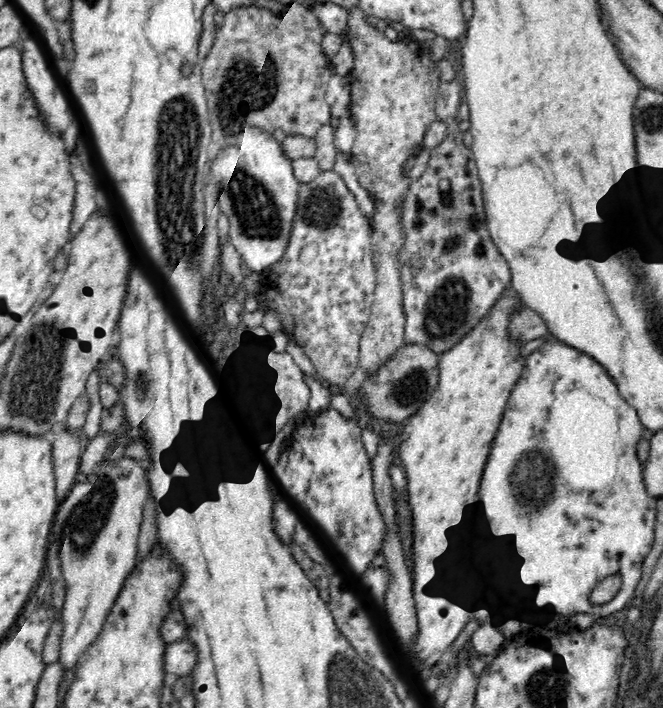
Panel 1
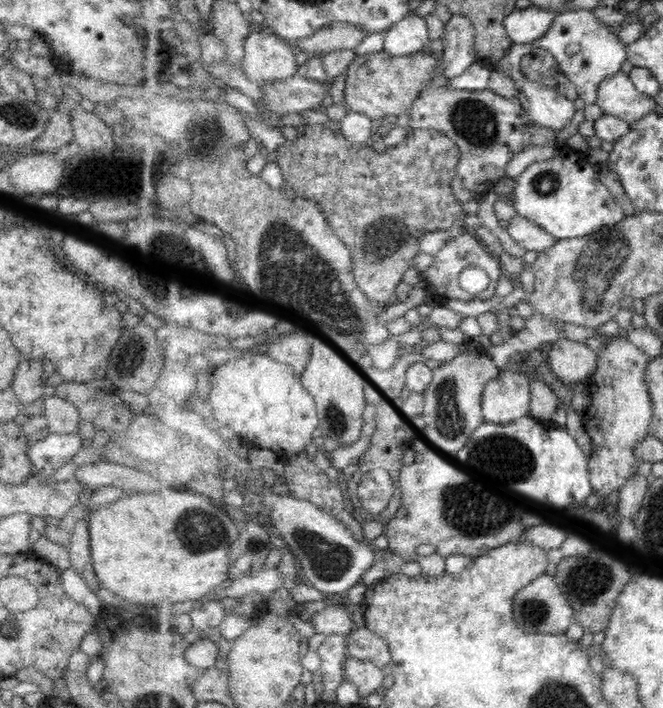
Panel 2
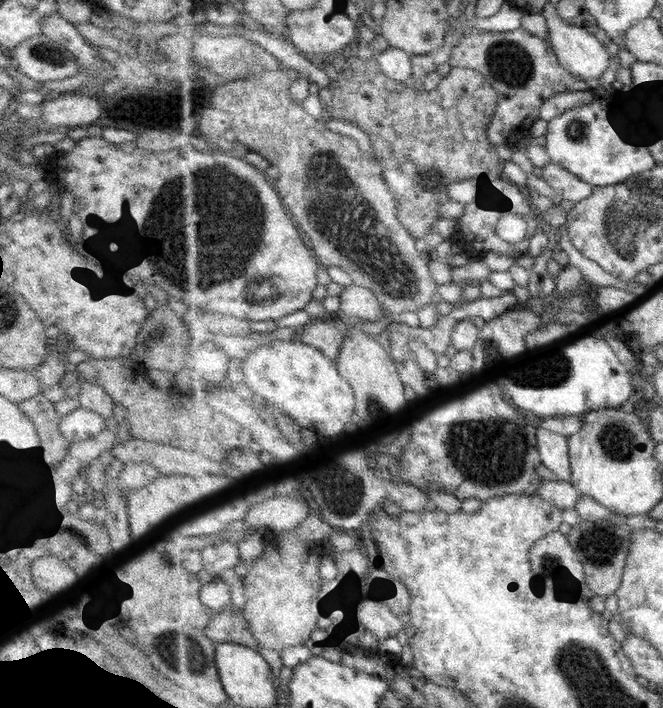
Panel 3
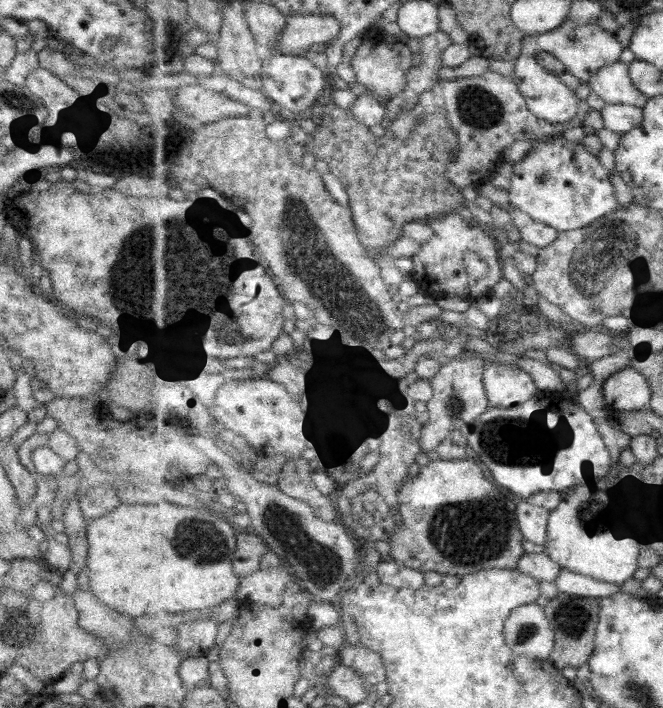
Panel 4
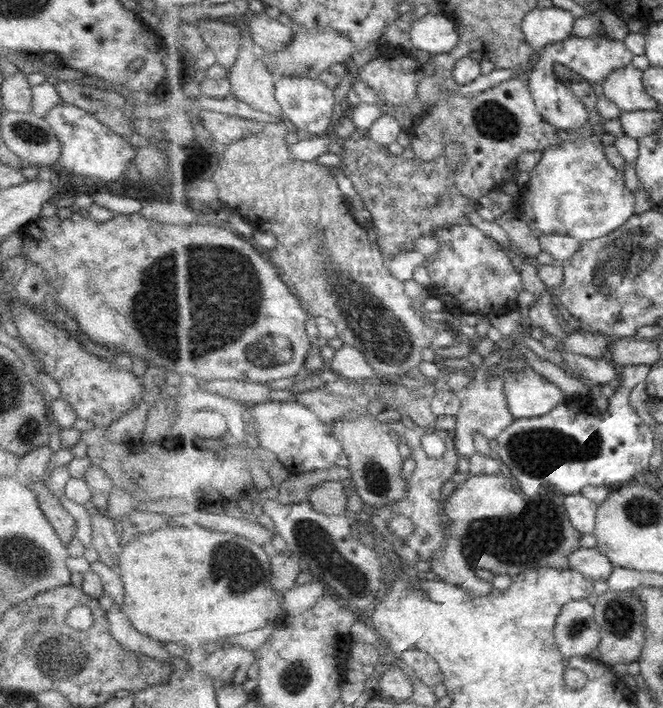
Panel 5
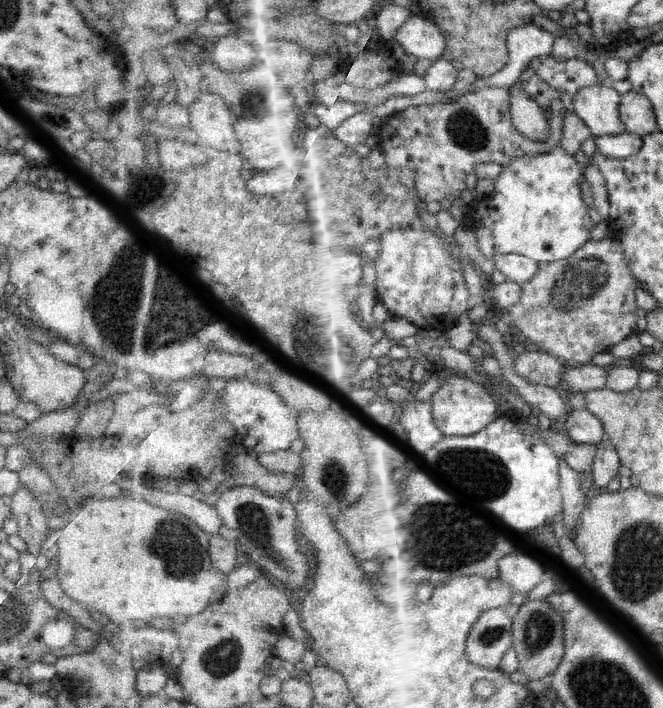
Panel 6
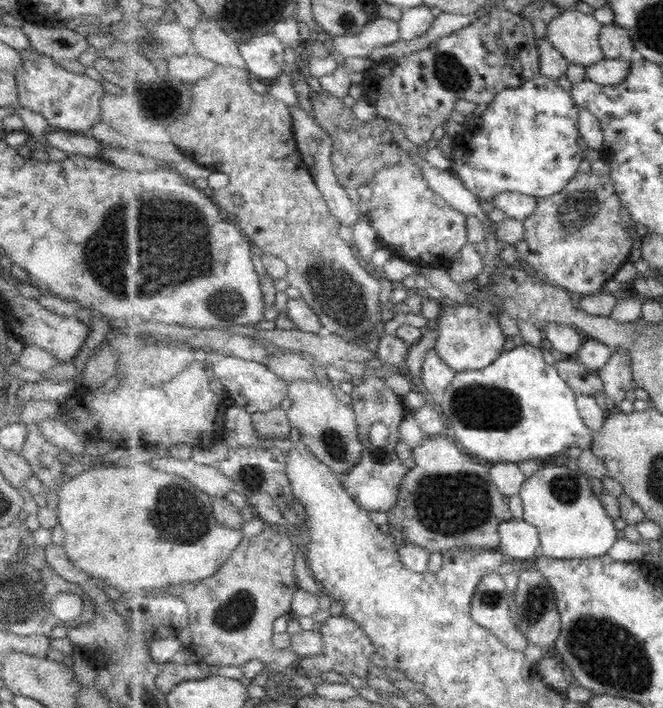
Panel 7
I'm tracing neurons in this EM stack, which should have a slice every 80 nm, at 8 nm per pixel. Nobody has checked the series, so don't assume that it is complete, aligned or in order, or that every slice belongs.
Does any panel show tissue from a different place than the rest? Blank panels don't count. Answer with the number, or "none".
1

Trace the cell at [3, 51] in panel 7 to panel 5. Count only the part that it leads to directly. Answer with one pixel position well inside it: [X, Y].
[15, 95]

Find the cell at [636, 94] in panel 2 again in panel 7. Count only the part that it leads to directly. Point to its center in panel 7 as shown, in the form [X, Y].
[578, 37]

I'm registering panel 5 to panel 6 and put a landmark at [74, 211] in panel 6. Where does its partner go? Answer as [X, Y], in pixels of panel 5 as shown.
[100, 234]

